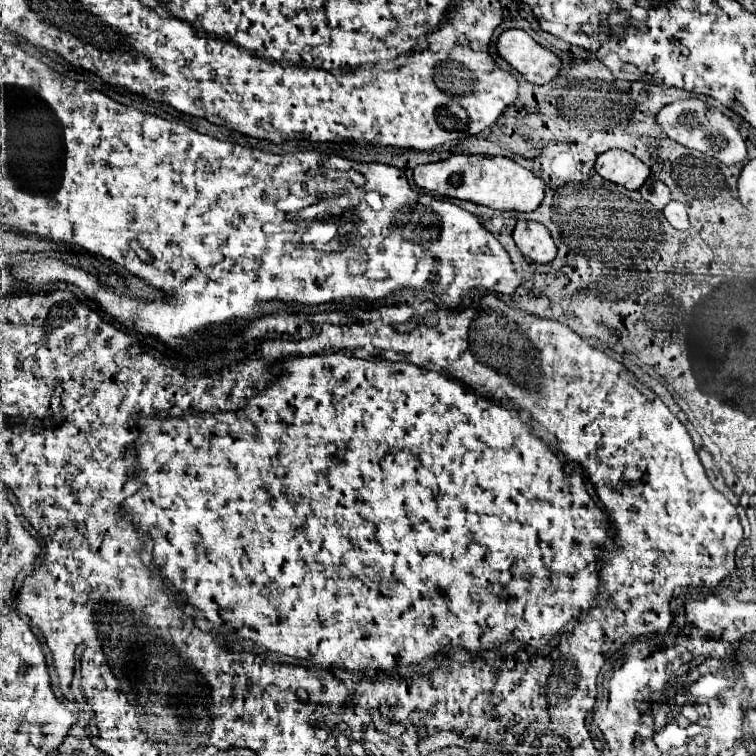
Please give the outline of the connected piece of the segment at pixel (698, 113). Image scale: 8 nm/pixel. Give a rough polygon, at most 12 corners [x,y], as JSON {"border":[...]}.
{"border":[[697,97],[665,105],[657,123],[677,143],[743,163],[735,123]]}

